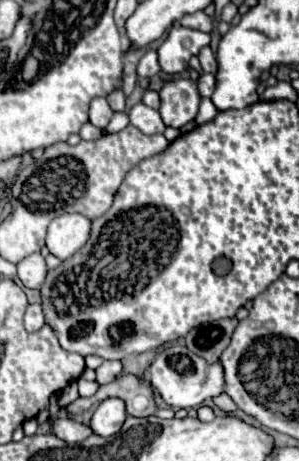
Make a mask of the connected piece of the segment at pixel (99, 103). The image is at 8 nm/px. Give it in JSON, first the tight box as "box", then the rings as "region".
{"box":[89,98,113,128],"region":[[[95,98],[91,100],[91,106],[89,106],[89,122],[93,126],[99,126],[99,128],[105,128],[109,124],[113,116],[113,110],[111,106],[107,104],[105,98]]]}

